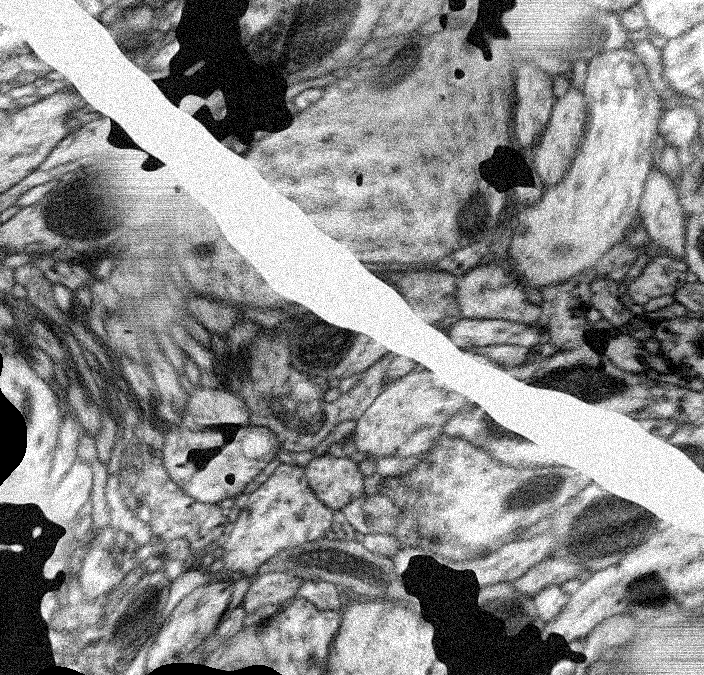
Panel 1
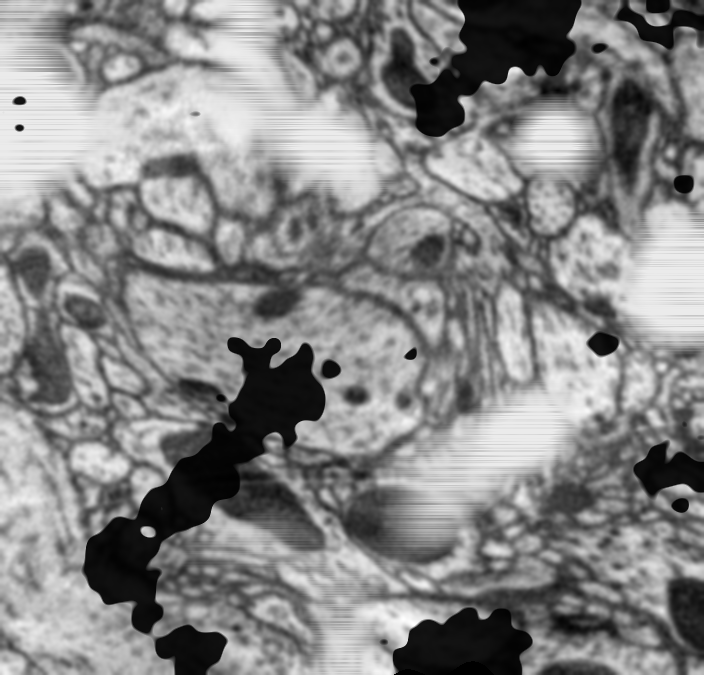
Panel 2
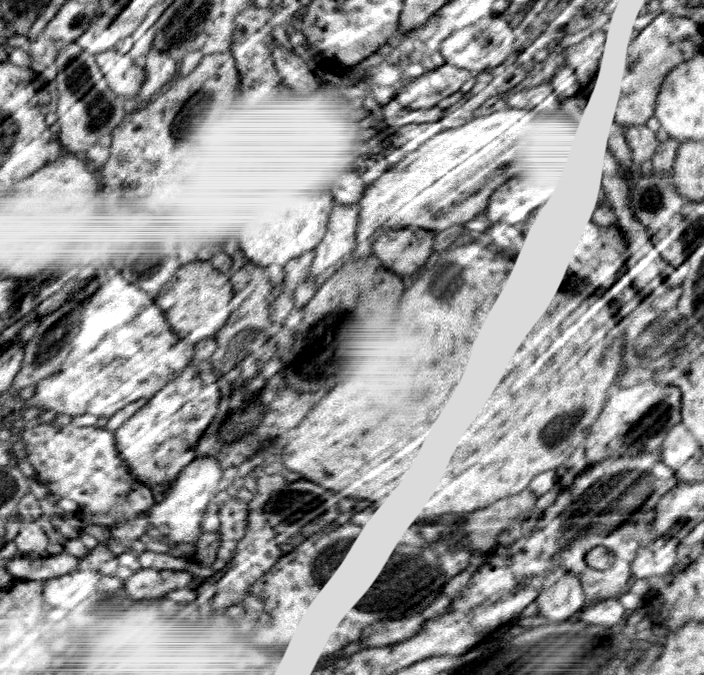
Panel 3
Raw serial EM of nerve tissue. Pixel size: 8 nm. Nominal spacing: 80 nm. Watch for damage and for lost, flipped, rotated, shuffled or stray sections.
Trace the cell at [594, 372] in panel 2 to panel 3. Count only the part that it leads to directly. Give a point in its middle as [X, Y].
[157, 442]

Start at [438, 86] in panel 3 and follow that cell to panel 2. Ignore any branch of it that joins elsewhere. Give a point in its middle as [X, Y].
[280, 20]

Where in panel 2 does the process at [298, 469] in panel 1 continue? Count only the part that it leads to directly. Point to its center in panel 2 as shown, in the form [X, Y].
[593, 260]

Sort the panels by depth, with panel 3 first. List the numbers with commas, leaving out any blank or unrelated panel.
3, 1, 2

